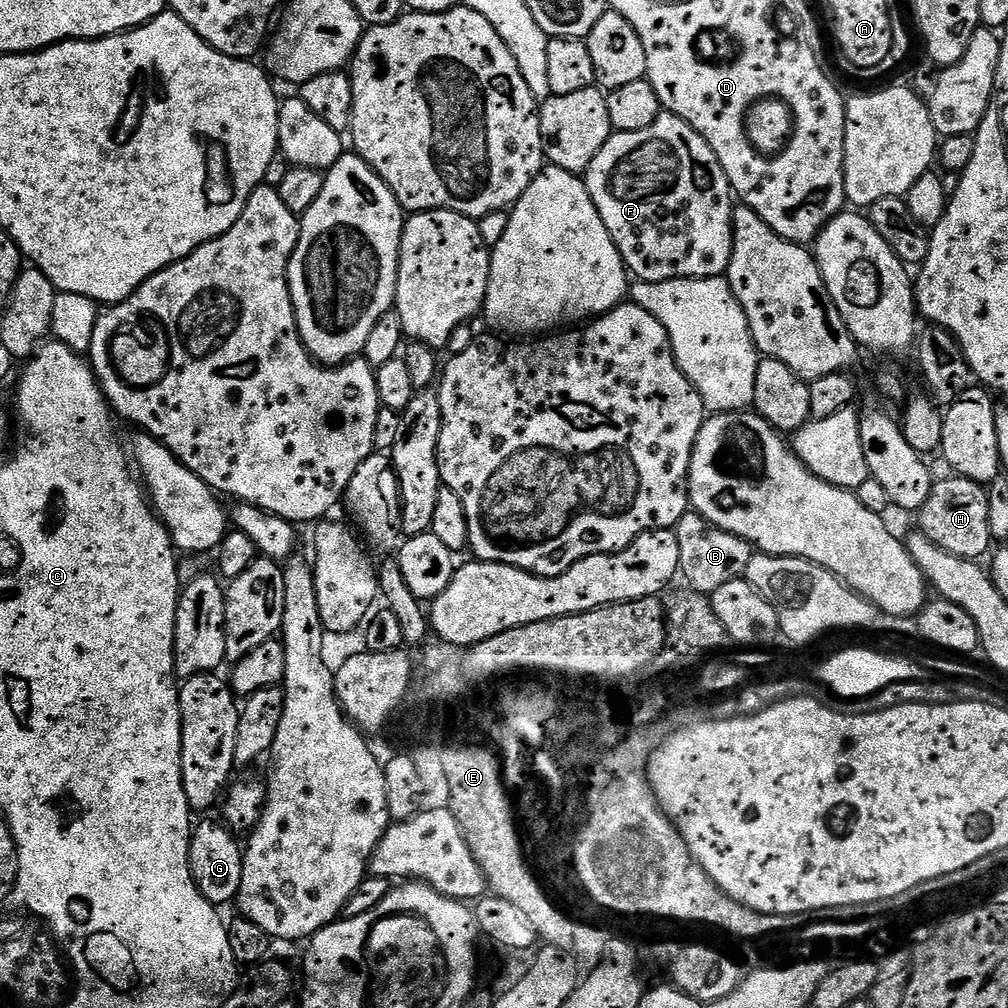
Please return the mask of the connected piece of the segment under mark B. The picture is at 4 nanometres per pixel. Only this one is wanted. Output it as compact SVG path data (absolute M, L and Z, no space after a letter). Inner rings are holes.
M691 510L677 522L674 531L678 538L679 575L682 580L684 576L683 583L692 591L711 594L718 586L726 586L726 582L739 580L747 573L754 549L742 538L714 526Z

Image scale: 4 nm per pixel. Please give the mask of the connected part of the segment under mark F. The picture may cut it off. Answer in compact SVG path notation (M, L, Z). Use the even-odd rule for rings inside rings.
M662 114L646 130L637 132L613 131L608 141L602 146L600 155L594 157L586 171L586 183L588 193L614 242L614 246L620 251L624 259L624 267L637 281L653 284L663 280L701 280L711 276L724 276L728 270L730 254L732 253L732 209L734 207L734 193L714 150L706 142L704 136L695 132L682 117L675 114Z

